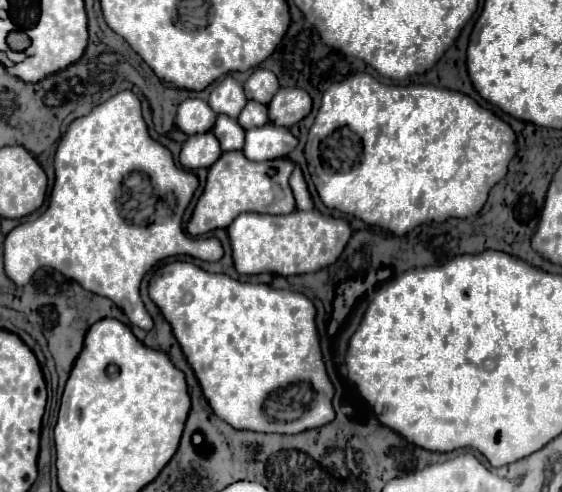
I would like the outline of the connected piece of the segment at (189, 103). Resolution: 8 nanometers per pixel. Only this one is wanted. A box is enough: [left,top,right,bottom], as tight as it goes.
[176,99,216,135]

